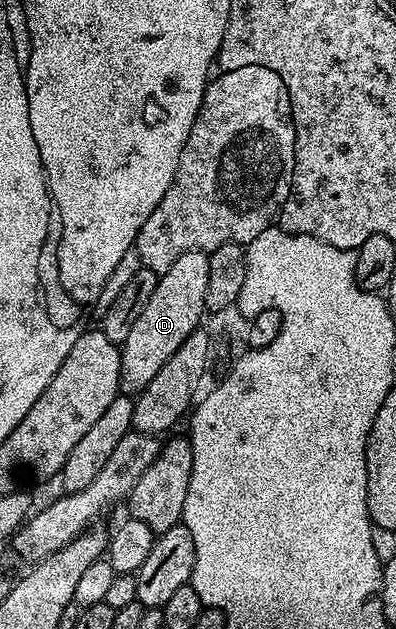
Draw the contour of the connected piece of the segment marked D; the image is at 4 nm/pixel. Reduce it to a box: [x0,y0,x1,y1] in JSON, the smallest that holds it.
[118,251,209,397]

